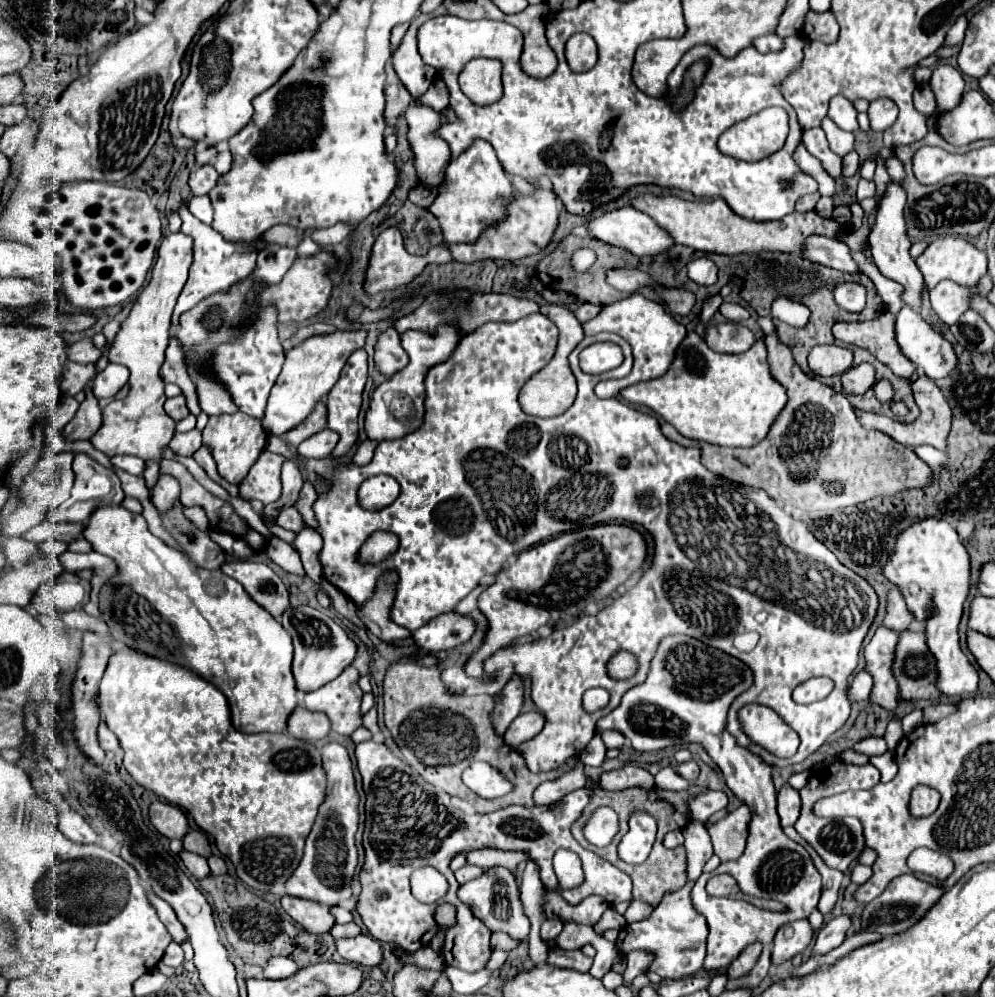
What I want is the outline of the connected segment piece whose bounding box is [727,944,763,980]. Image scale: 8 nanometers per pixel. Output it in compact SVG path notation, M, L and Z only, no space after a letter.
M753 944L751 948L745 948L741 954L739 954L739 958L735 960L735 964L731 964L729 968L727 968L727 978L729 980L733 980L733 978L741 978L741 976L745 976L753 966L755 966L755 962L757 962L757 958L759 958L759 954L761 954L761 944Z

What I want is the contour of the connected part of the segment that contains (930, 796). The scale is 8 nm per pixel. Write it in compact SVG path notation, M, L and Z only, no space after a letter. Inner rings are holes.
M919 784L913 788L911 792L911 802L909 802L909 812L911 816L929 816L937 810L939 806L939 792L931 786L925 786L925 784Z

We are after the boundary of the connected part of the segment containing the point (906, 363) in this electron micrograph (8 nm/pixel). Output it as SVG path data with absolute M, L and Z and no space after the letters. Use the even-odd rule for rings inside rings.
M883 312L869 322L837 322L833 336L845 344L867 348L901 378L915 374L915 364L901 352L895 340L895 316L891 312Z

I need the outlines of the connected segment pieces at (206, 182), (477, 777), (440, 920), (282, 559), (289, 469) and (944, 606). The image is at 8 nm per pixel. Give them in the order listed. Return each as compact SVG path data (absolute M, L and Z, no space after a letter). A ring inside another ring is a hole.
M211 164L209 166L201 166L201 168L195 168L191 172L191 176L189 176L189 186L191 186L193 196L209 194L211 188L215 188L217 178L219 178L219 174L215 172L215 168Z
M475 762L463 772L463 782L483 798L497 798L511 790L511 782L503 780L489 764Z
M445 903L437 907L434 919L441 928L448 928L455 924L456 908Z
M271 538L267 540L267 548L265 554L279 564L283 570L293 572L293 574L303 574L303 564L299 560L299 554L293 546L289 546L287 542L283 542L281 538Z
M291 460L283 462L283 466L281 466L281 482L283 482L283 494L281 494L281 498L275 504L265 506L265 514L273 516L273 518L279 514L279 510L291 506L297 500L299 490L301 490L301 486L305 482L295 462L291 462Z
M927 518L913 524L899 534L895 554L885 564L883 574L901 588L905 602L915 618L927 624L927 644L935 654L939 668L937 688L949 698L975 694L979 690L979 674L977 668L969 662L967 654L963 654L959 642L963 604L971 586L971 562L965 546L959 542L955 528L939 518Z

